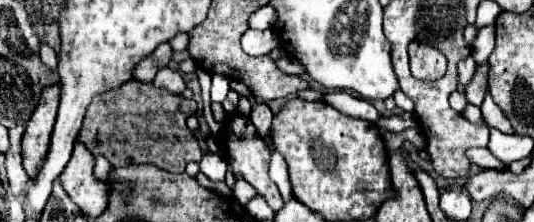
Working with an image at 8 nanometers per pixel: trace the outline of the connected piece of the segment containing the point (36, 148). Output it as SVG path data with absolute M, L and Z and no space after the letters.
M59 86L45 88L41 94L41 102L35 108L31 120L27 122L27 130L23 134L23 164L25 172L33 180L33 172L37 172L37 164L45 160L45 152L49 150L49 138L53 132L57 106L59 106Z

